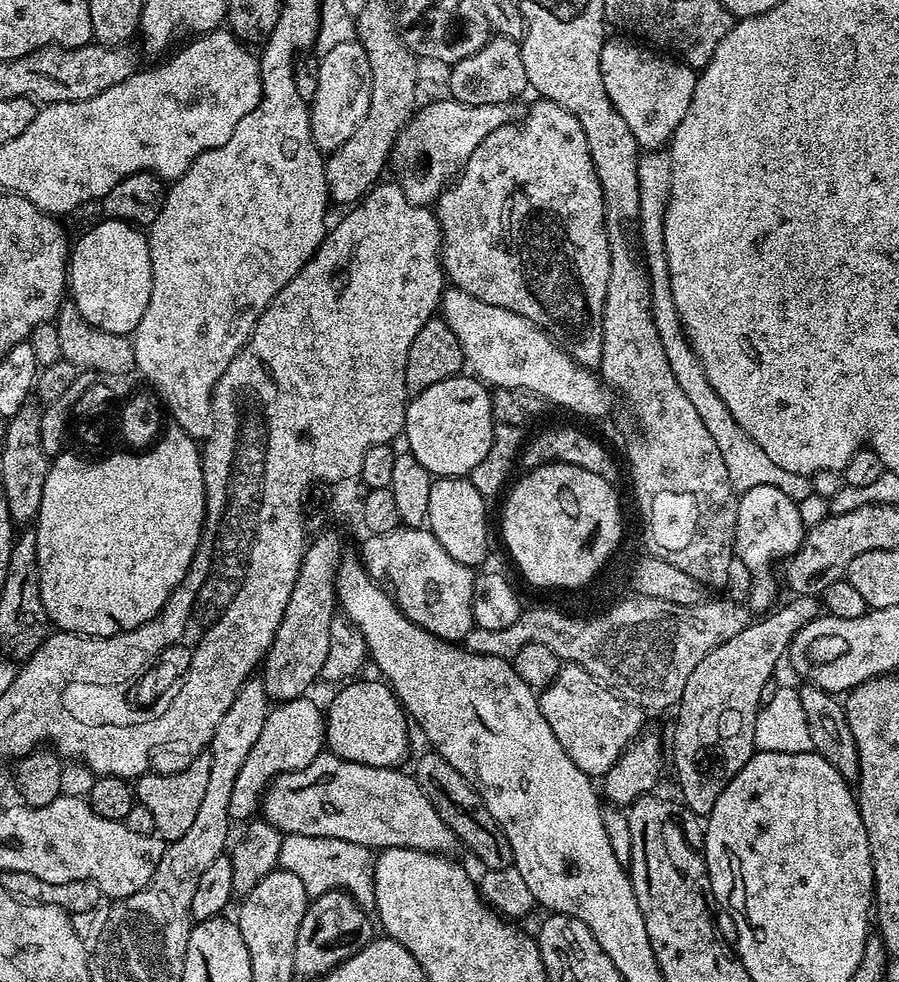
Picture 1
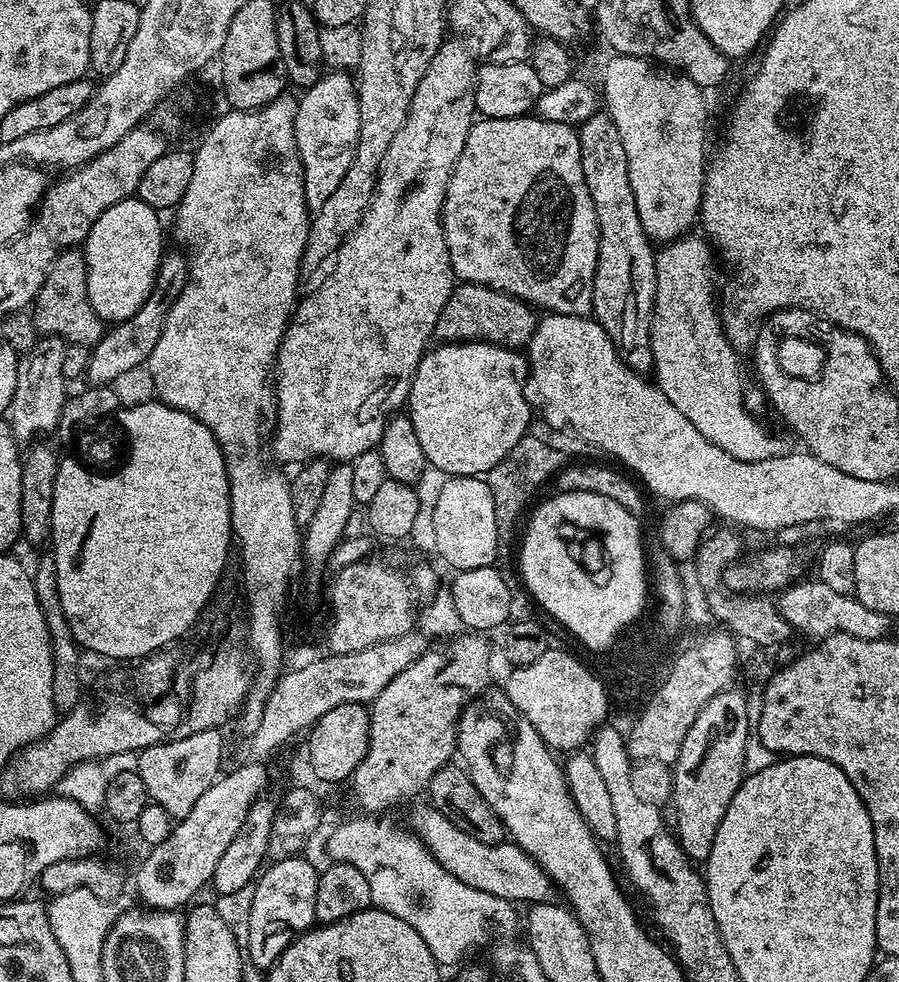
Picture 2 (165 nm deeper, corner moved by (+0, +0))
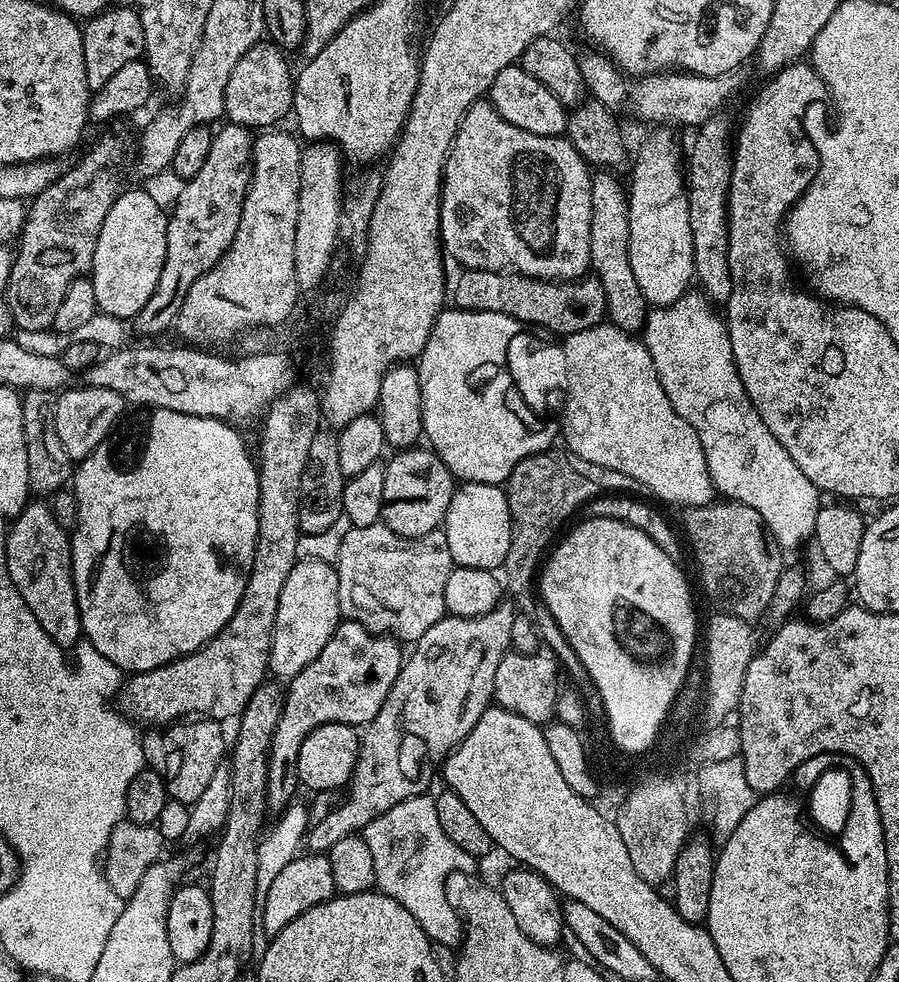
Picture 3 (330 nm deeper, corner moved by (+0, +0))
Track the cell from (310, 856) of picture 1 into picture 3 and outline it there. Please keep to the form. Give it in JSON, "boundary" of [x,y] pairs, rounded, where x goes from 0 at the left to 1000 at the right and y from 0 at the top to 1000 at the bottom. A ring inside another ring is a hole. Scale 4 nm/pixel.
{"boundary":[[[476,809],[452,813],[452,817],[443,817],[409,838],[403,850],[416,874],[418,904],[452,923],[482,962],[506,966],[514,957],[514,938],[498,918],[494,899],[502,888],[528,889],[532,876],[496,853],[496,845],[487,837],[484,814]]]}

